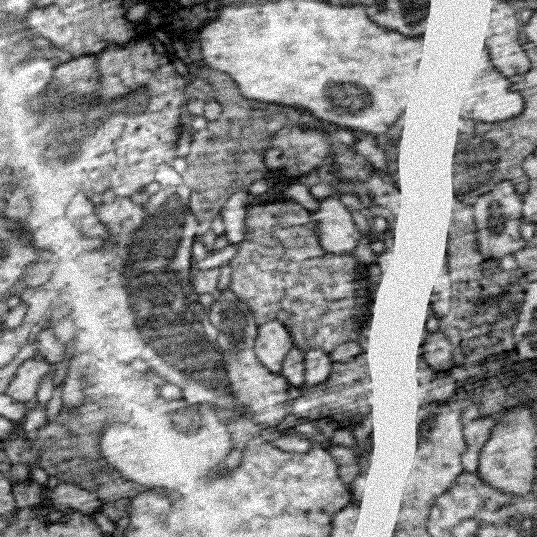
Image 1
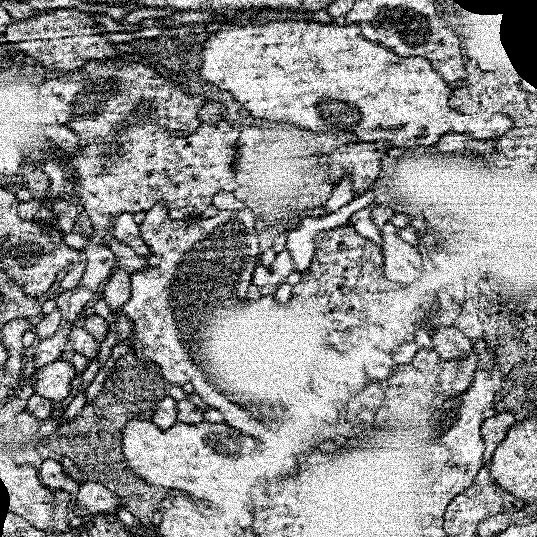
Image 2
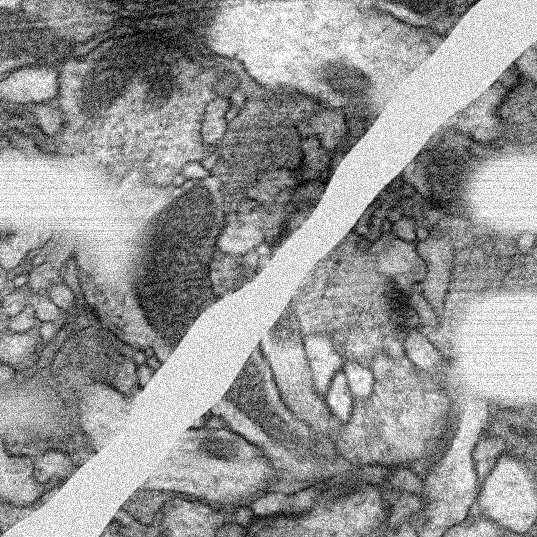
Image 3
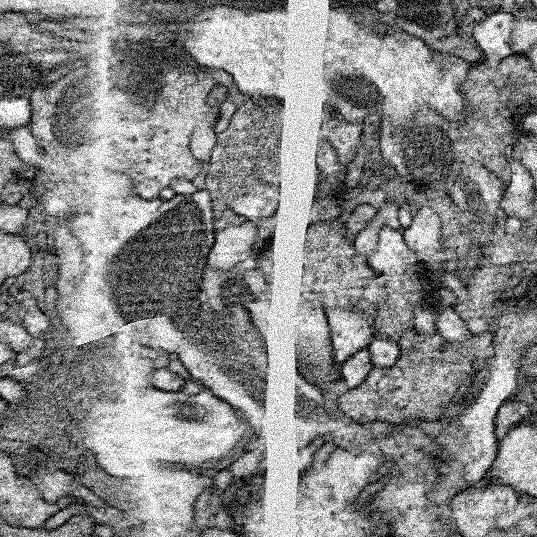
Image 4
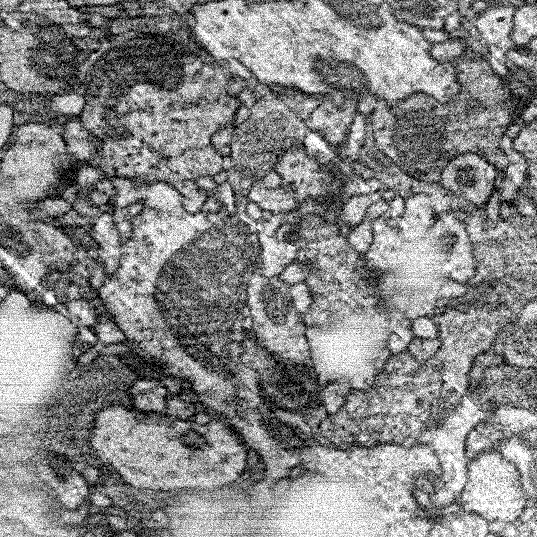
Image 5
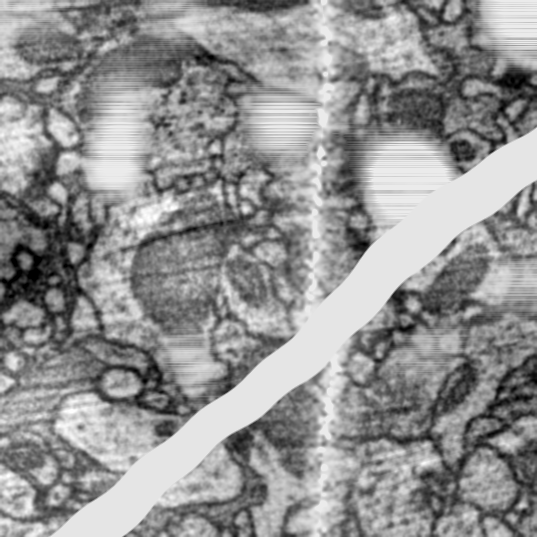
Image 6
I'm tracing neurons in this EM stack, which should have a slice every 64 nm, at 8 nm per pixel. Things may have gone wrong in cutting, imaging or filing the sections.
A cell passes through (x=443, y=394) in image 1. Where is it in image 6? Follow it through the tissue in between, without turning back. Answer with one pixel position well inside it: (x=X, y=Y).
(x=402, y=403)

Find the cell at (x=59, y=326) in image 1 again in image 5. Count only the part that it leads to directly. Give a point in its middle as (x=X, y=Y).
(x=79, y=311)

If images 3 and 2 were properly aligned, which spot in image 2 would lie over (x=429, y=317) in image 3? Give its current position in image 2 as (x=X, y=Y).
(x=451, y=300)

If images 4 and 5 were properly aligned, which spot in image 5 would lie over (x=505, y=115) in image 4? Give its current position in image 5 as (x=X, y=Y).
(x=507, y=107)

